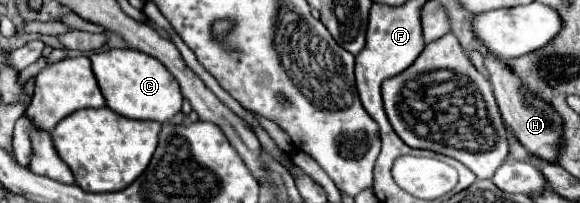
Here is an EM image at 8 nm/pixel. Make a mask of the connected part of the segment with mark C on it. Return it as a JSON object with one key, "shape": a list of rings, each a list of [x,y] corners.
{"shape":[[[106,50],[90,56],[92,70],[106,98],[106,106],[114,112],[134,120],[156,120],[160,124],[170,122],[182,110],[182,92],[176,78],[166,66],[138,50]]]}

